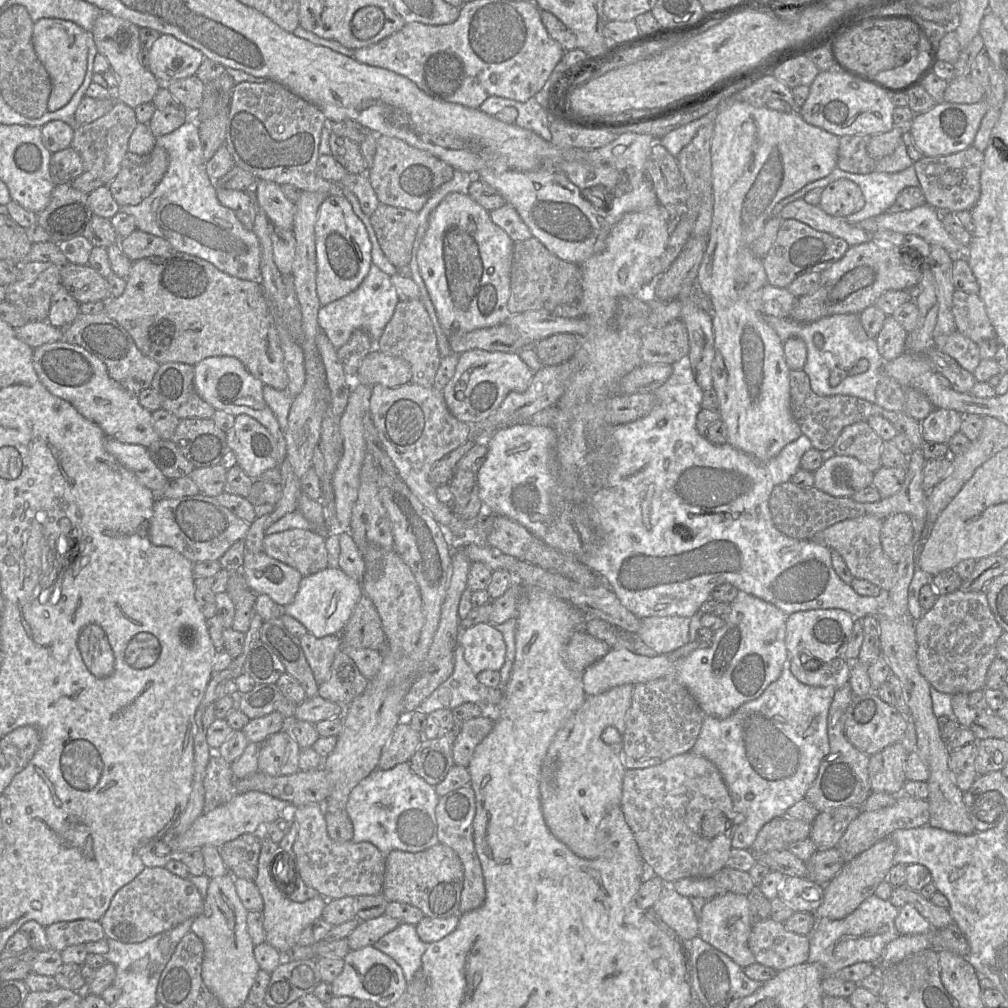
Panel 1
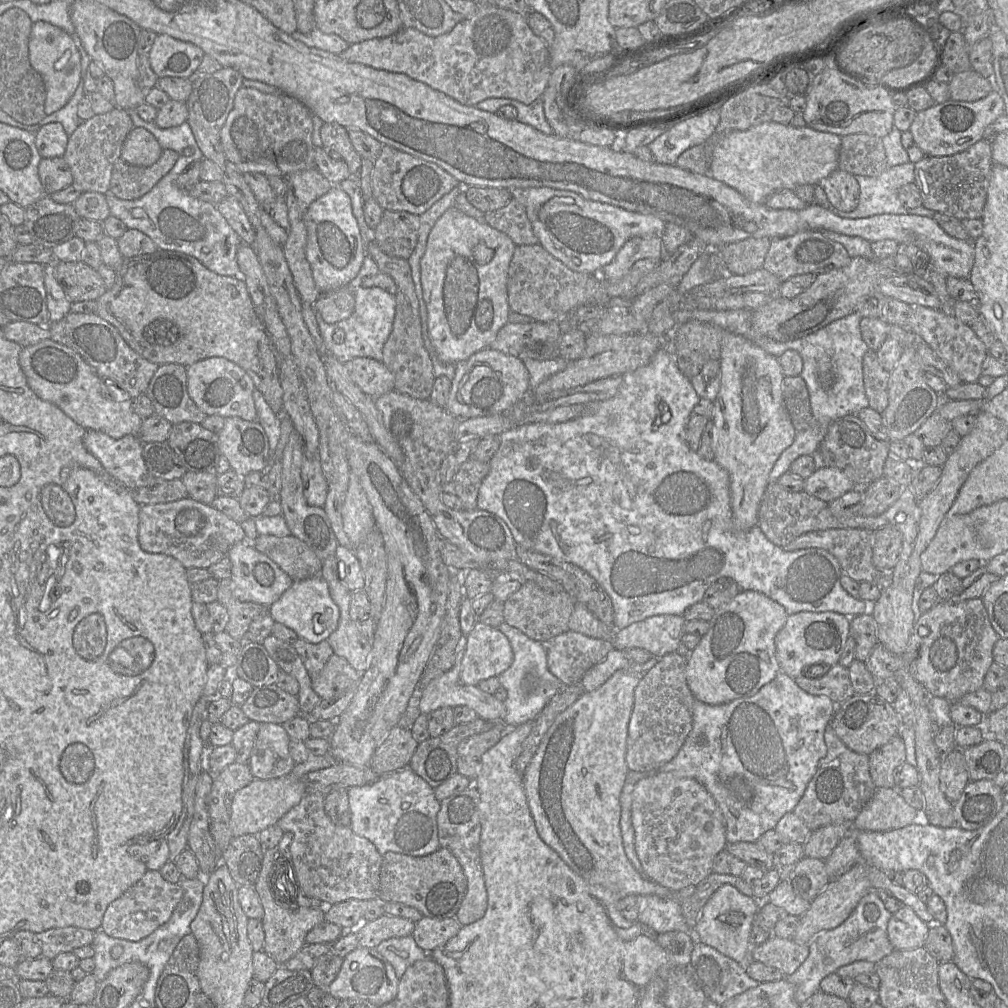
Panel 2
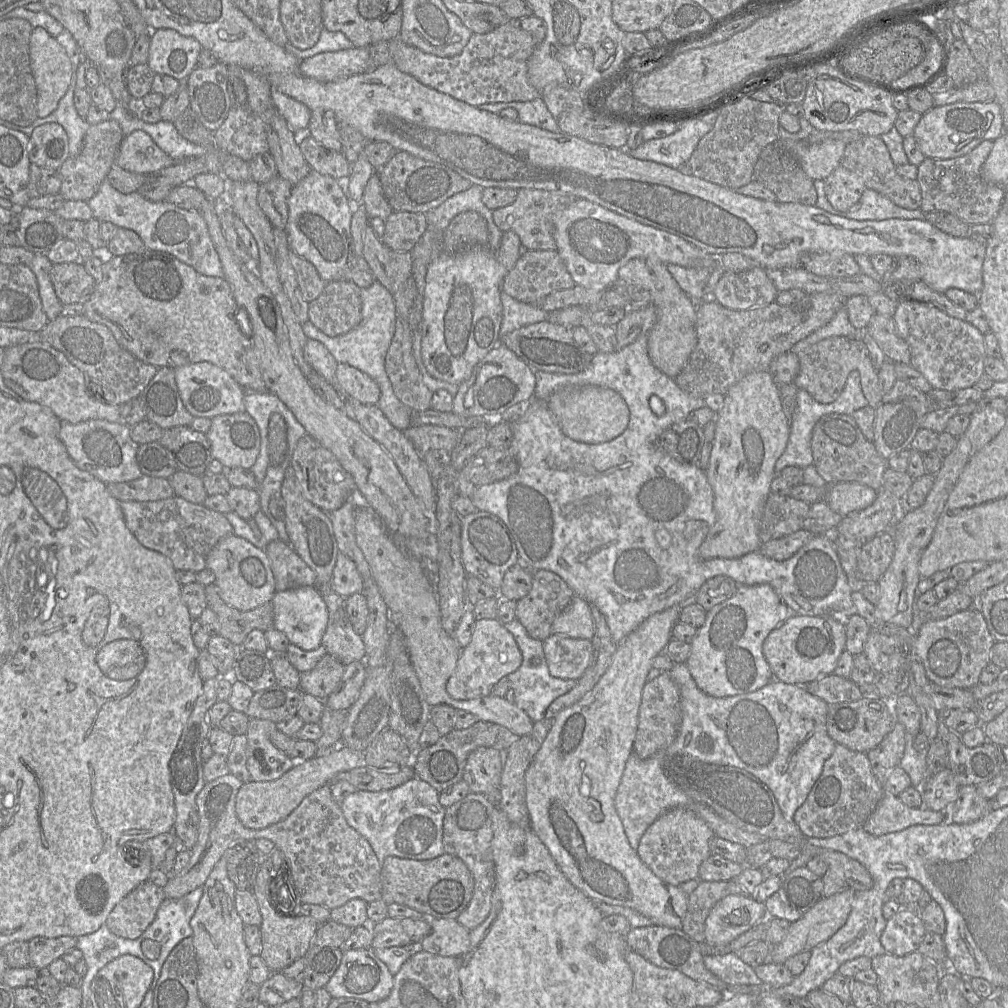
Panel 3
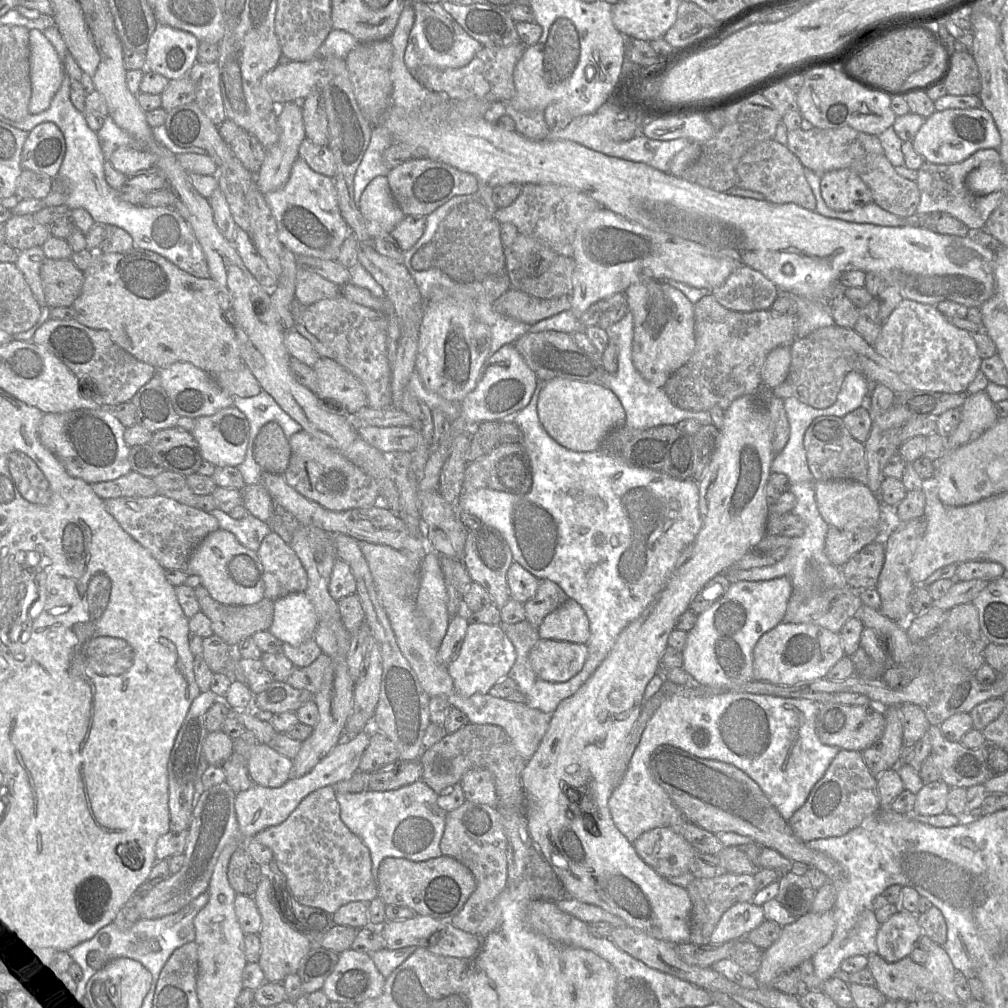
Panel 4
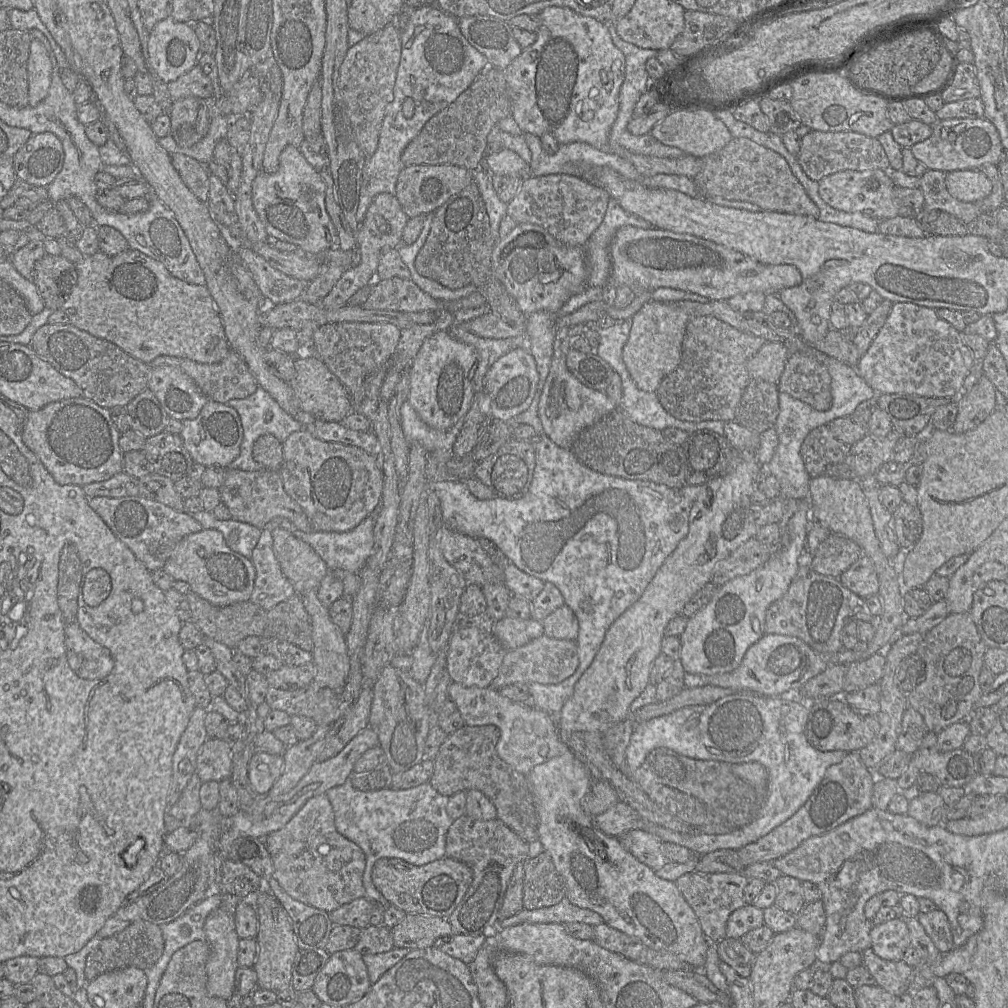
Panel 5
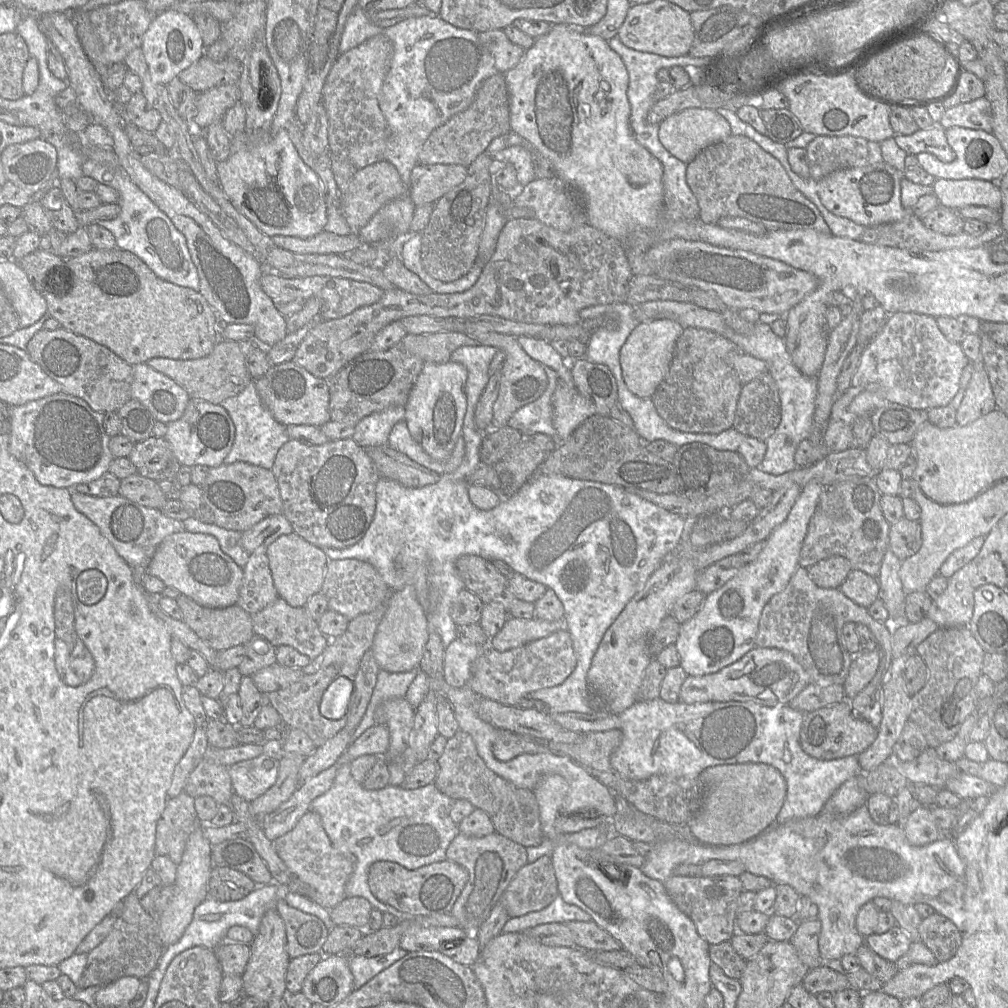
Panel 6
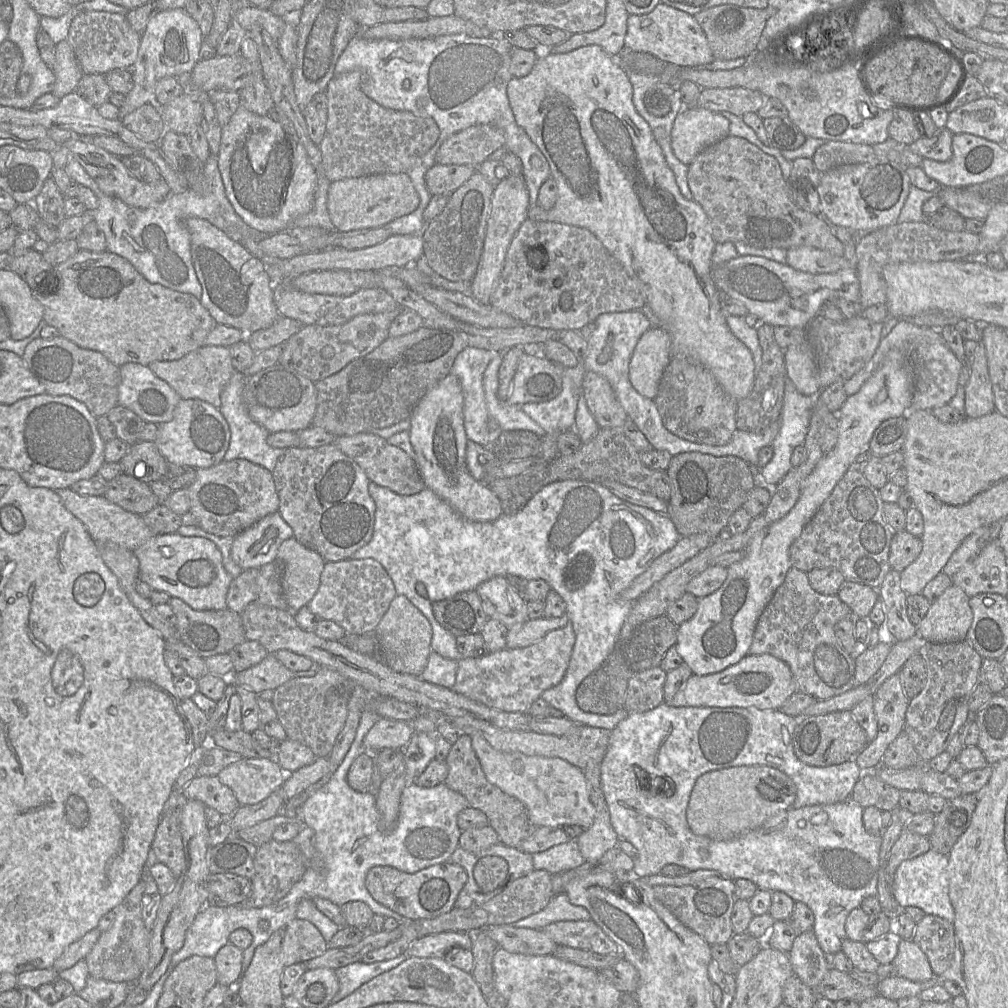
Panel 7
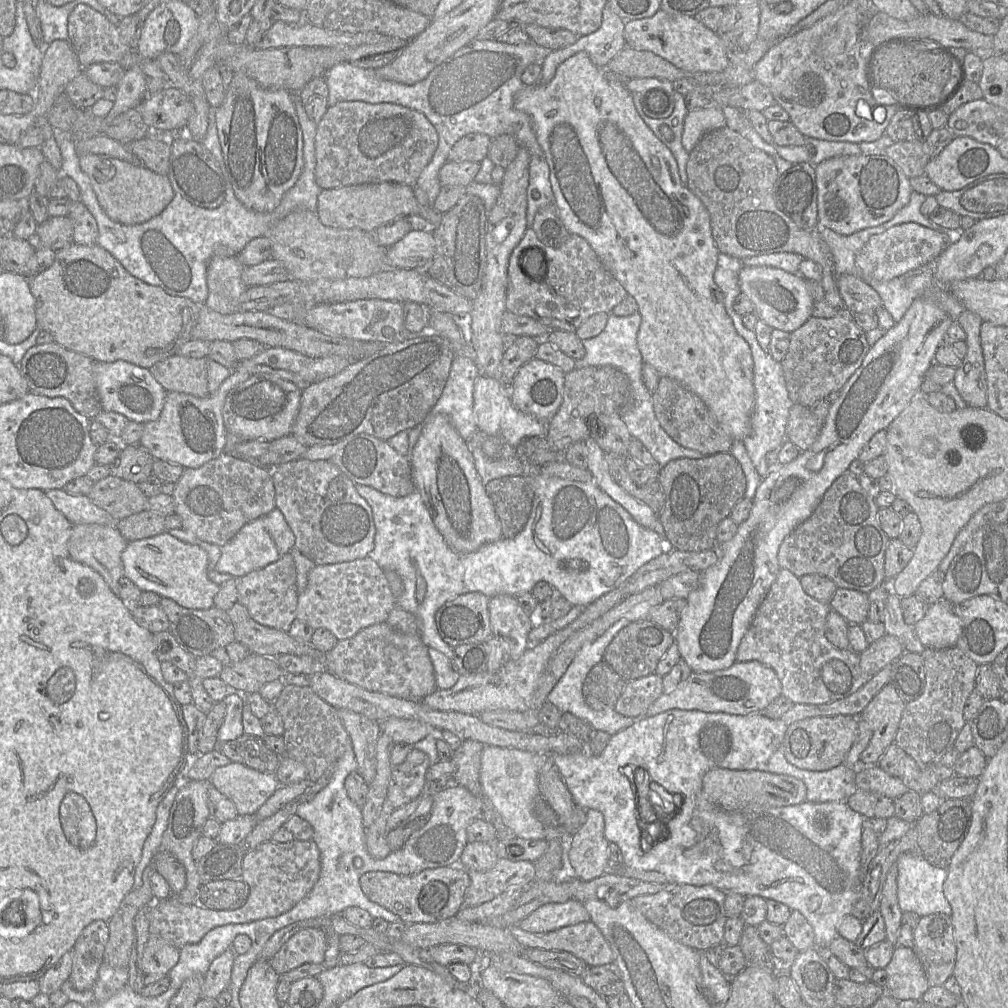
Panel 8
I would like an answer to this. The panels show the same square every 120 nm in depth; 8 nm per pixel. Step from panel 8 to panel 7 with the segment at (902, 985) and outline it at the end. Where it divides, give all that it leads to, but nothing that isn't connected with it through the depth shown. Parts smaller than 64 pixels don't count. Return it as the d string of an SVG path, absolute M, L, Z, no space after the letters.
M901 939L896 957L891 962L897 976L923 982L933 977L927 956L912 939Z

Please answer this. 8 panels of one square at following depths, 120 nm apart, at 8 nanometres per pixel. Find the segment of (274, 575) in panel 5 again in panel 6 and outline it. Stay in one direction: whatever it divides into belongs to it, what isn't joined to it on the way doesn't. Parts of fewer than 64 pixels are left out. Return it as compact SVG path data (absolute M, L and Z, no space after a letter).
M266 553L250 554L243 570L237 605L252 615L274 602L279 596Z

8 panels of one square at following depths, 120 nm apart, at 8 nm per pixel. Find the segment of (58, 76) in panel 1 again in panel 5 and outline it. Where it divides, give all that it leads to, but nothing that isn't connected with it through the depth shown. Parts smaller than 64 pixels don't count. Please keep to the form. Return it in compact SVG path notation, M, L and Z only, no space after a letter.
M32 38L27 64L29 106L36 106L48 94L52 70L53 65L45 46Z

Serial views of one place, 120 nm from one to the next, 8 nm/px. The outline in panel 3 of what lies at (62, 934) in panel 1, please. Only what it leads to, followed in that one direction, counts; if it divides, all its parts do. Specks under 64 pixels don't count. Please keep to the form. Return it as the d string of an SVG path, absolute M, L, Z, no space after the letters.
M60 936L56 938L35 937L29 943L29 966L39 971L47 967L66 951L77 947L77 937Z

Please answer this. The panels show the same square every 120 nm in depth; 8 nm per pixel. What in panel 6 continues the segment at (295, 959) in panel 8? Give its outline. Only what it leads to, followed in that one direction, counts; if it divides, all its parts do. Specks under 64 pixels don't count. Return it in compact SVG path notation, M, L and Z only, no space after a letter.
M283 898L276 910L285 923L286 948L291 959L321 952L329 931L320 918L289 906Z

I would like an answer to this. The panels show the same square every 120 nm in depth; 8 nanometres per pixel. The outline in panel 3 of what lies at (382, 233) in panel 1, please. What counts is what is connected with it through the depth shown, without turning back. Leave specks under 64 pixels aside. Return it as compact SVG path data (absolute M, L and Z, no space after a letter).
M394 211L385 220L382 242L388 248L410 252L427 229L424 213Z

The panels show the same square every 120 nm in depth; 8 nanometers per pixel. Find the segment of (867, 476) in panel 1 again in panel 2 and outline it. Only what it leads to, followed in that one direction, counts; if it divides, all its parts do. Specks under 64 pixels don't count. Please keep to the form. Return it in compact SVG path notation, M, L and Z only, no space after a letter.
M824 466L805 479L803 491L829 503L855 487L853 481L840 469Z

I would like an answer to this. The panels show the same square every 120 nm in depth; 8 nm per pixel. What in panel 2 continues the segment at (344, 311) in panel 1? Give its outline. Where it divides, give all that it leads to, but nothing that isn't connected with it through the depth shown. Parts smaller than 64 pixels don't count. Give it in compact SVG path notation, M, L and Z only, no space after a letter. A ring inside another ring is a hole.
M366 254L357 276L347 285L355 298L355 308L349 318L335 324L328 324L319 313L315 313L325 349L343 364L348 360L362 357L383 362L383 346L391 333L395 317L395 295L379 287L364 288L362 286L364 277L379 272L375 261ZM336 329L341 329L345 333L344 341L340 344L333 341L333 333Z

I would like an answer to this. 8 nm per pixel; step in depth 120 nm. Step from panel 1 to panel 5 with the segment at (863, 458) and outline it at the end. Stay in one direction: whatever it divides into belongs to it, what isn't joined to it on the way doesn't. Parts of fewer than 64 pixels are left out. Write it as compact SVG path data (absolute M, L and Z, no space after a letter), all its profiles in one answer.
M828 425L819 426L810 431L801 445L804 467L811 478L824 475L829 467L845 459L851 446L836 439Z

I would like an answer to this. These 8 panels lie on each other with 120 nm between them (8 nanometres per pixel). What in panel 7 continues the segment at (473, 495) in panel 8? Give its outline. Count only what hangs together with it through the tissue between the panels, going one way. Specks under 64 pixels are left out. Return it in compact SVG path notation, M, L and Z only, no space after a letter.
M448 374L417 403L411 414L410 442L426 488L448 503L463 518L492 522L502 513L498 497L487 484L473 478L466 466L467 436L463 422L464 397L458 378Z

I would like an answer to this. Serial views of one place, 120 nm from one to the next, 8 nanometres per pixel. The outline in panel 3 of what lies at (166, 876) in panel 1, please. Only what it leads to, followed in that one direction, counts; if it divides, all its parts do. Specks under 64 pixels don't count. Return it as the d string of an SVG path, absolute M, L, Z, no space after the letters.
M148 879L113 908L105 924L116 936L137 939L154 921L165 899L163 887L155 885Z

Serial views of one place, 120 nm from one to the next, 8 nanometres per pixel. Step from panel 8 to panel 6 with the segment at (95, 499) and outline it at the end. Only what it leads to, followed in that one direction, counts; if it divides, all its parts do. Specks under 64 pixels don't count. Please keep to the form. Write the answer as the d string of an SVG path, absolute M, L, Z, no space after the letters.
M137 473L121 479L119 496L154 509L162 508L168 500L157 481Z

